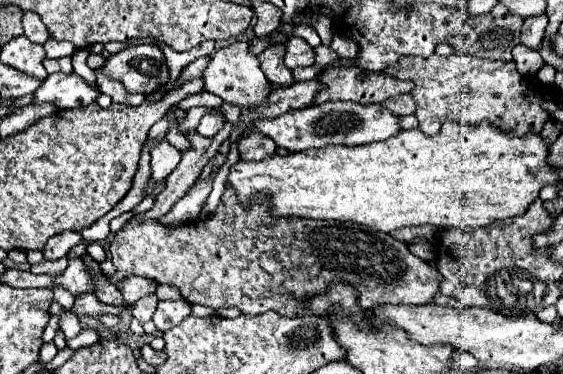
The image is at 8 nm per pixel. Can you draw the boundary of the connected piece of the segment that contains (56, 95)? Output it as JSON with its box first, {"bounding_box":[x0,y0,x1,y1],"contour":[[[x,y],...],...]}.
{"bounding_box":[34,72,100,110],"contour":[[[76,72],[72,74],[52,74],[44,80],[44,84],[34,92],[36,104],[50,102],[62,110],[80,108],[96,102],[100,90],[90,86],[82,76]]]}

